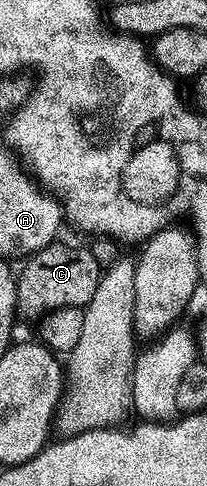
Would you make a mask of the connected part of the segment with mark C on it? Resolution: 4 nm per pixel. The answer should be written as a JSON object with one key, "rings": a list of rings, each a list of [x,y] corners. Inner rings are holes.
{"rings":[[[54,242],[43,250],[34,252],[24,261],[25,264],[16,273],[17,277],[17,310],[23,317],[46,316],[51,310],[59,310],[67,306],[84,308],[95,298],[95,286],[99,286],[99,278],[103,266],[89,252],[88,247],[76,248],[73,244]]]}

